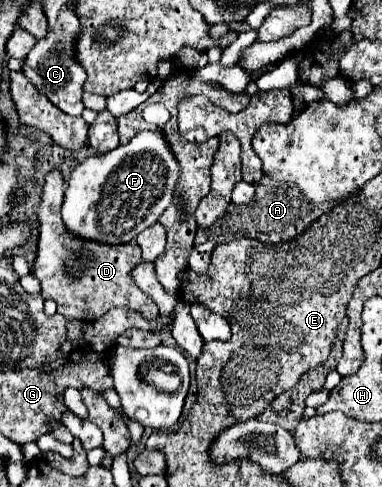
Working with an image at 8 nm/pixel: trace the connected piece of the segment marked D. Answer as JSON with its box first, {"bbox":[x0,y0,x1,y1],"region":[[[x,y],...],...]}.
{"bbox":[33,170,159,320],"region":[[[51,170],[47,174],[47,182],[43,188],[43,198],[39,206],[39,250],[33,266],[33,276],[41,282],[43,298],[53,298],[57,302],[57,312],[65,318],[77,320],[99,320],[107,310],[117,306],[127,306],[147,320],[155,320],[159,310],[153,300],[143,294],[131,278],[133,266],[137,266],[141,258],[141,248],[135,242],[125,246],[107,246],[97,242],[87,242],[73,238],[67,234],[61,220],[61,204],[63,204],[65,182],[59,170]]]}

